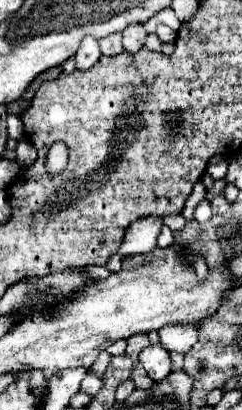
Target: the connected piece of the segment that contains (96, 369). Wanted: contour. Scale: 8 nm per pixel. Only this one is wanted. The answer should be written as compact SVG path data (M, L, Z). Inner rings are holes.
M103 350L103 352L97 356L97 360L93 362L93 374L95 374L95 376L99 376L99 378L103 378L105 368L109 366L109 360L111 360L111 354Z

